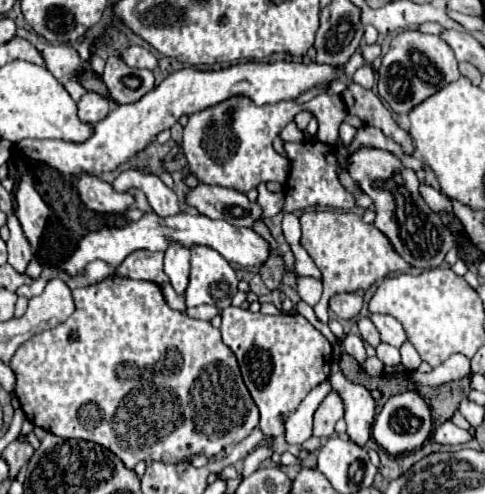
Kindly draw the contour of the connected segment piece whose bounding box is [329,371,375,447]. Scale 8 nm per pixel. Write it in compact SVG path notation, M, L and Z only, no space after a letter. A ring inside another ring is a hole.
M341 371L329 377L331 389L341 397L345 407L347 435L359 447L365 447L371 439L371 425L375 419L375 401L371 393L357 383L351 383Z

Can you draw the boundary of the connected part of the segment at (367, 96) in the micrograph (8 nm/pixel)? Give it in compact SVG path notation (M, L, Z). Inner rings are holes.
M351 83L343 93L343 101L345 101L345 107L347 107L347 111L351 115L357 115L367 125L381 129L387 137L391 137L397 145L403 147L405 155L413 155L415 153L415 147L413 147L409 131L401 129L395 123L395 119L391 117L391 111L387 111L383 107L381 99L375 93Z

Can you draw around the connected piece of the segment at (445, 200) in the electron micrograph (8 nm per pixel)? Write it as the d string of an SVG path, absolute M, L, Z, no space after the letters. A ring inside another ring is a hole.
M421 185L421 195L423 195L423 199L427 201L427 205L429 205L435 213L439 213L439 211L451 213L451 201L449 201L449 197L445 197L443 193L435 191L435 189L429 187L429 185Z

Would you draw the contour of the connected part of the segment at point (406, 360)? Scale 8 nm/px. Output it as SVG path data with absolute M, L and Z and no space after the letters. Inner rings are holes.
M403 343L401 345L401 363L407 367L407 369L417 369L419 365L421 365L421 357L419 357L419 353L411 347L411 343Z

